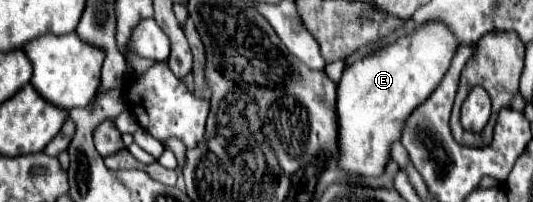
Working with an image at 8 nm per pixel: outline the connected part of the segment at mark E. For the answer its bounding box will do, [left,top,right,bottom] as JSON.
[337,21,457,175]

